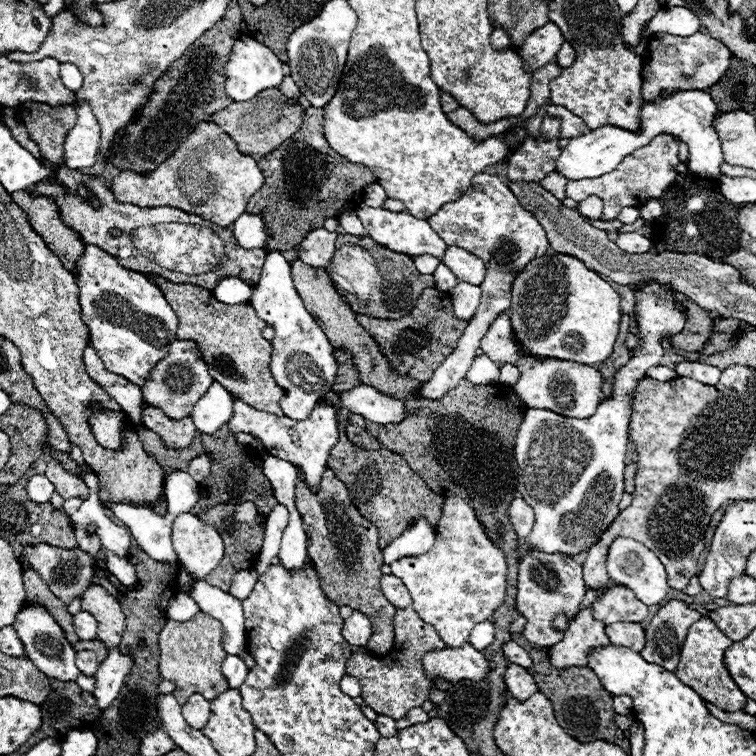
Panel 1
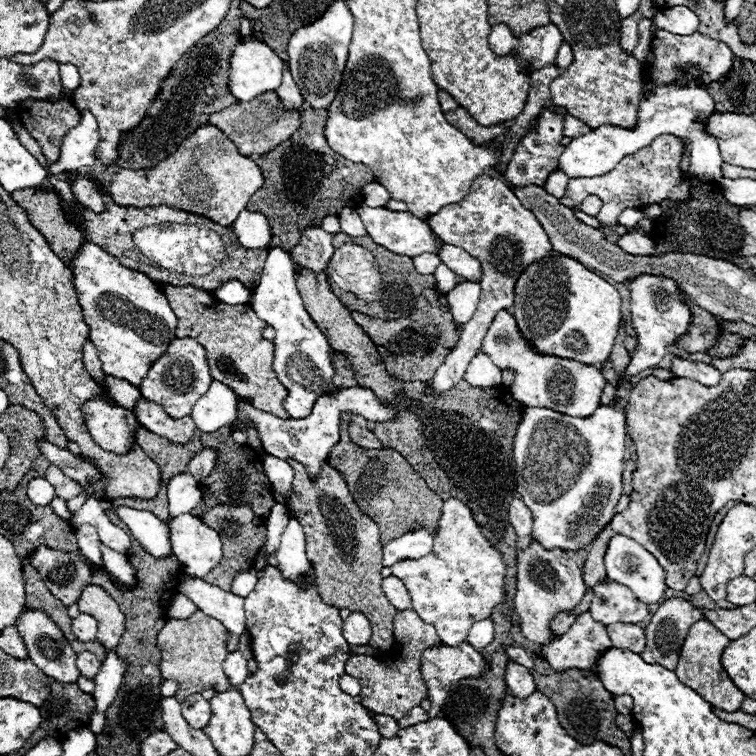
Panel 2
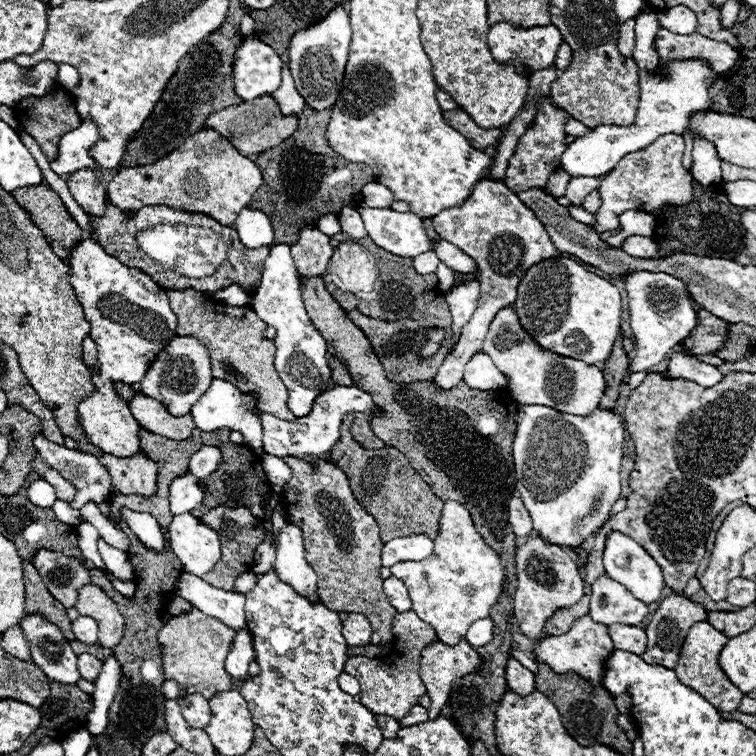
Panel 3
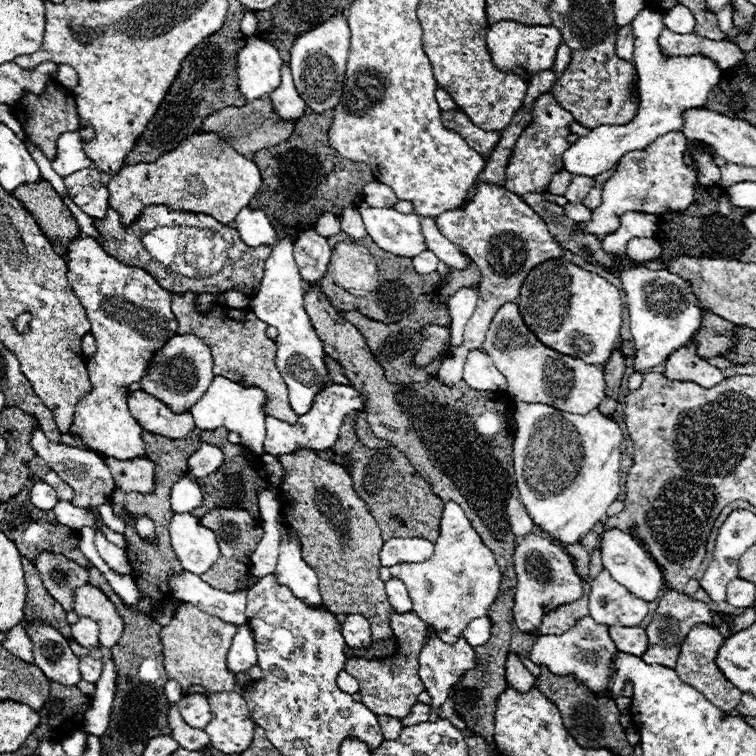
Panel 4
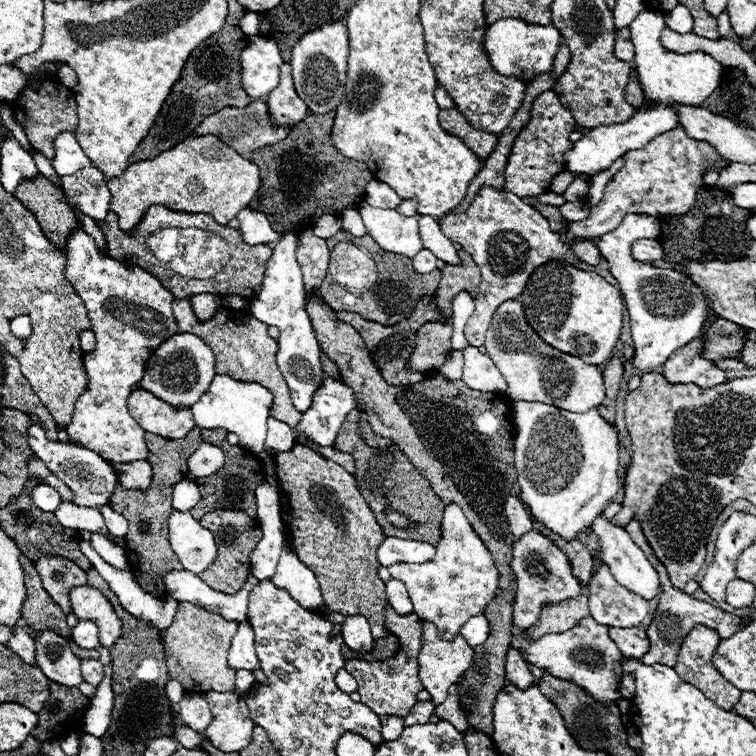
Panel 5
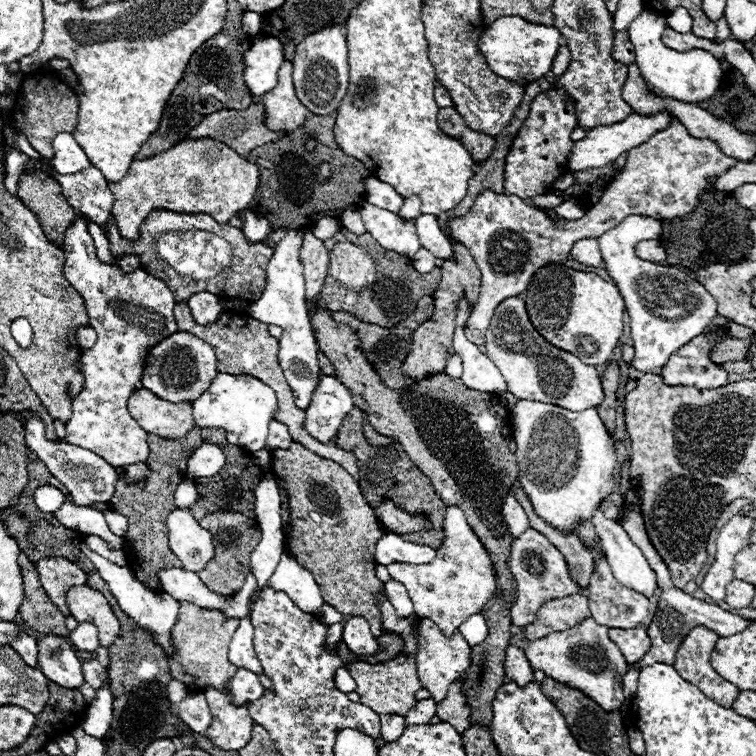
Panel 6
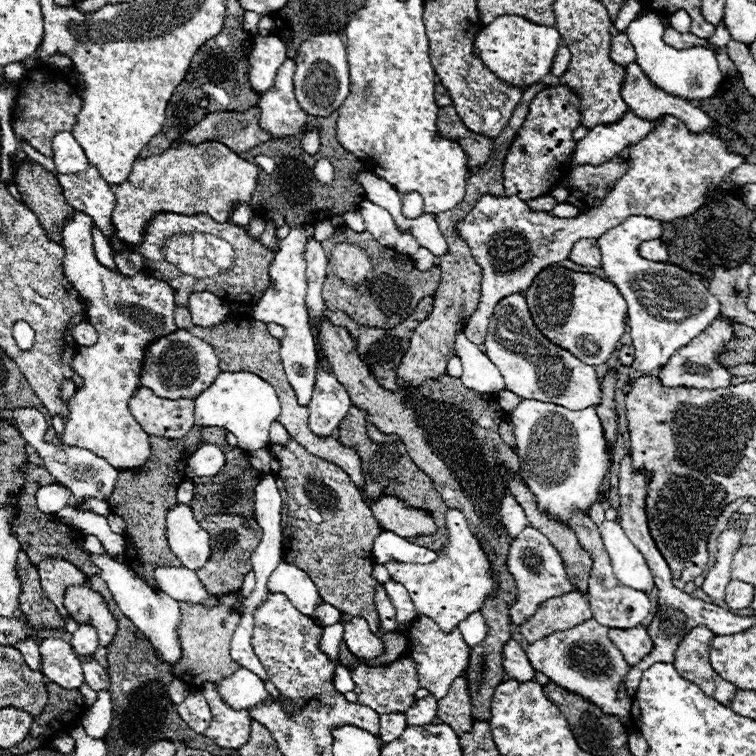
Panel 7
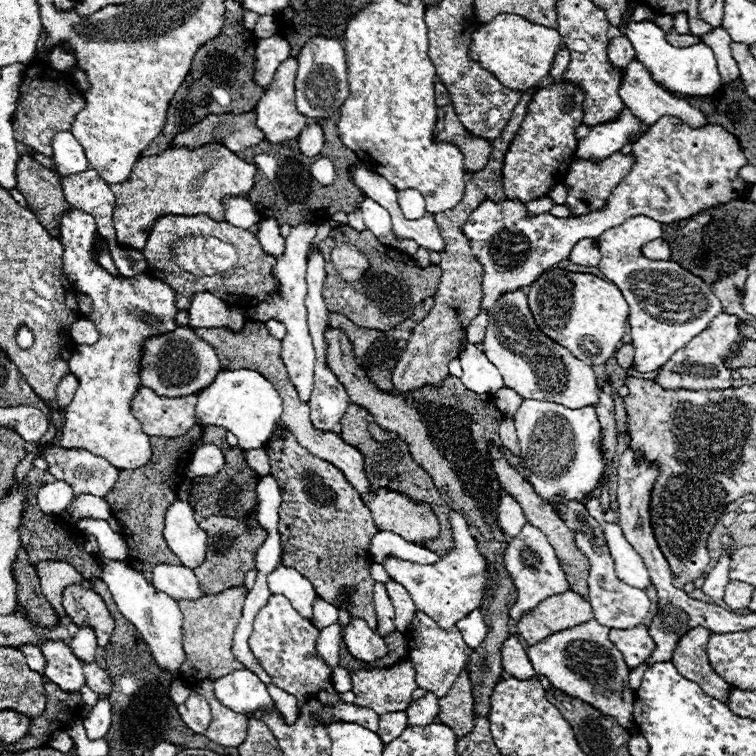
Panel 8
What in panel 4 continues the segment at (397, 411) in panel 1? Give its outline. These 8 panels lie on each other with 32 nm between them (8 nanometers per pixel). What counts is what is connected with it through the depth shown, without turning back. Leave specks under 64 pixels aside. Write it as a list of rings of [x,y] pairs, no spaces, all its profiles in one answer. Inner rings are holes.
[[[328,382],[328,386],[316,394],[312,408],[308,414],[300,416],[296,424],[280,424],[278,418],[266,414],[264,424],[266,424],[266,438],[264,438],[264,450],[268,454],[280,456],[280,454],[292,454],[300,448],[304,450],[312,450],[316,454],[330,450],[338,438],[338,430],[342,426],[342,420],[348,412],[364,412],[366,410],[366,396],[362,396],[360,392],[354,392],[352,386],[342,386],[342,384],[334,384]]]

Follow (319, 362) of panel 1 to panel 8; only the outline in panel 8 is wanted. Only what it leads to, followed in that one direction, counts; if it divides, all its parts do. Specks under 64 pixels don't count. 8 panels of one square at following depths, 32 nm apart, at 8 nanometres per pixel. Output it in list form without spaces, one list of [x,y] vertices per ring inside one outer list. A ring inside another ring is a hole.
[[[300,224],[300,226],[292,228],[292,232],[286,236],[286,242],[284,242],[284,254],[276,258],[276,264],[272,268],[272,276],[280,284],[280,294],[276,298],[266,296],[254,310],[254,320],[260,320],[260,322],[278,320],[286,326],[286,338],[282,338],[280,356],[282,356],[282,362],[288,370],[290,382],[298,390],[298,396],[302,402],[310,400],[312,386],[314,386],[314,364],[316,364],[316,352],[314,352],[312,336],[308,330],[308,318],[306,318],[308,312],[304,306],[304,298],[306,298],[306,280],[304,280],[304,276],[306,276],[306,254],[308,254],[308,248],[310,248],[314,236],[316,236],[314,224]]]

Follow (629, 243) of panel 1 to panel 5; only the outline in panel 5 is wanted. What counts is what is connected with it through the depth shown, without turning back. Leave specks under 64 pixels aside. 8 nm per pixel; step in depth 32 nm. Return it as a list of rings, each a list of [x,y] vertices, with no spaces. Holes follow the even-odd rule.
[[[638,240],[632,244],[632,256],[642,262],[656,262],[664,258],[662,244],[658,240]]]

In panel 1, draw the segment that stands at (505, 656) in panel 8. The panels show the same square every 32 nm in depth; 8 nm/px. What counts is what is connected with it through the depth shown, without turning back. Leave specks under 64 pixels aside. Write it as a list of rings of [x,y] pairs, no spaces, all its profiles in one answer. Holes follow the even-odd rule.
[[[508,664],[506,674],[504,674],[504,682],[506,682],[508,694],[512,698],[516,698],[518,702],[524,702],[526,698],[530,698],[532,694],[538,692],[534,678],[526,672],[526,668],[522,668],[518,664]]]

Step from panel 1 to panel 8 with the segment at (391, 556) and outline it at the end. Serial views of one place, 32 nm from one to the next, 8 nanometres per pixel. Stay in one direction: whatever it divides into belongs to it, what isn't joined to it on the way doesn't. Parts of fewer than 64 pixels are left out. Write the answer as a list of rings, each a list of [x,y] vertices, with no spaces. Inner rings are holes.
[[[382,530],[370,542],[370,560],[382,564],[390,556],[402,558],[402,560],[408,560],[408,562],[418,562],[418,564],[438,562],[438,554],[430,552],[428,548],[412,544],[412,542],[400,538],[398,534],[392,534],[388,530]]]

